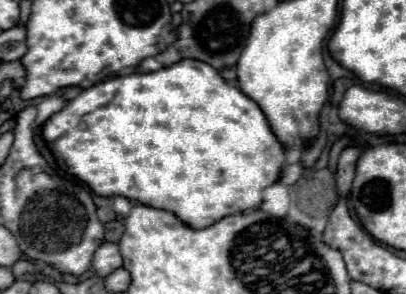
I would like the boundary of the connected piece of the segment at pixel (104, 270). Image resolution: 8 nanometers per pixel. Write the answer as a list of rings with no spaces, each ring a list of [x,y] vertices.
[[[103,242],[93,254],[93,274],[99,278],[107,278],[111,272],[121,268],[121,264],[123,264],[123,258],[119,256],[117,244]]]

